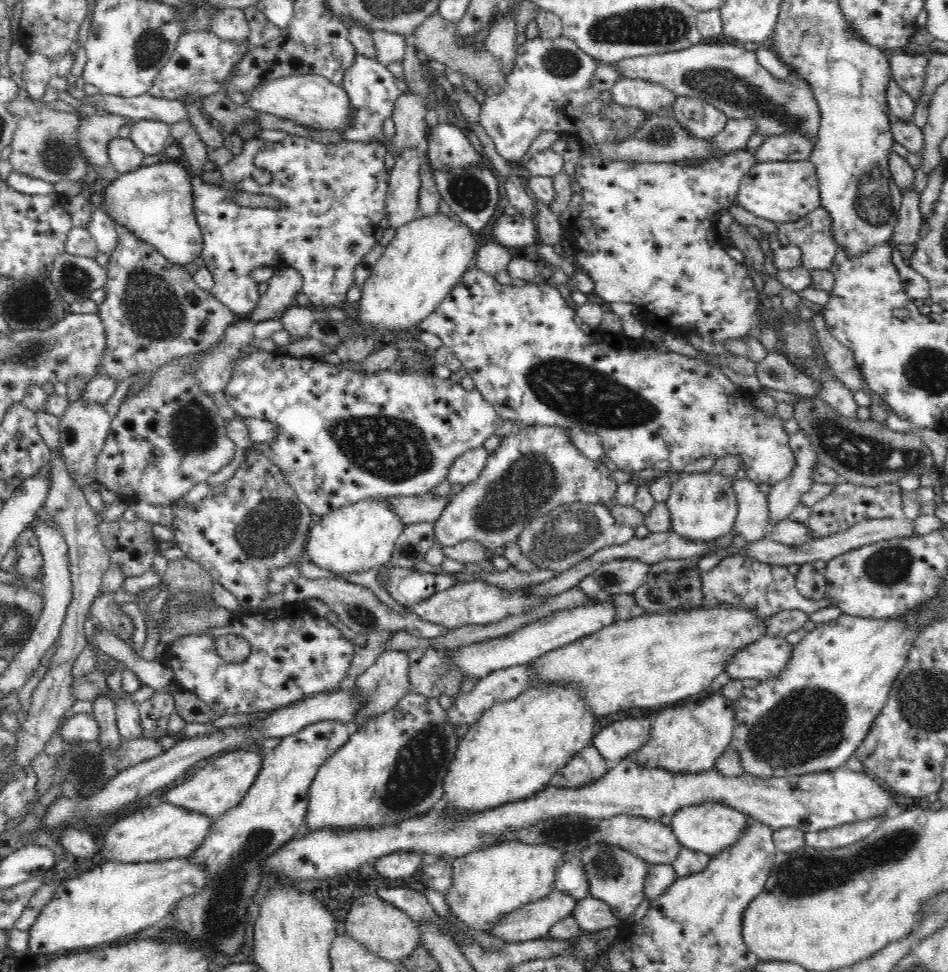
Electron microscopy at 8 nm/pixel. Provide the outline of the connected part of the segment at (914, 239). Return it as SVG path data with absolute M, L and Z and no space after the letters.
M912 186L908 192L904 192L903 194L891 241L896 243L896 245L917 245L920 240L918 234L922 223L920 196L916 192L915 186Z

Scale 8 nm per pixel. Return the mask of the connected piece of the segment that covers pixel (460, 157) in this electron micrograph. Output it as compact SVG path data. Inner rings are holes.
M450 122L439 123L435 128L428 129L426 137L426 156L434 171L446 171L449 166L452 166L452 169L462 169L489 165L484 154L476 152L476 148L470 144L466 134Z

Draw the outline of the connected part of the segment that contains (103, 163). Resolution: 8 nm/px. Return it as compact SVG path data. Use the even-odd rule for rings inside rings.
M97 112L92 116L81 117L78 141L76 147L82 156L86 156L92 172L91 178L102 178L108 181L108 186L115 181L120 174L109 162L106 149L109 143L118 137L119 130L126 125L125 117Z

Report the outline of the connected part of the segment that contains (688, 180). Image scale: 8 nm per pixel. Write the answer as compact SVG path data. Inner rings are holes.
M744 149L736 150L732 154L712 160L712 162L704 162L697 165L680 165L672 162L621 162L620 160L603 160L599 156L585 156L580 161L576 169L577 188L583 195L580 202L580 213L577 217L577 228L573 232L573 253L578 264L588 272L588 276L594 281L595 287L593 293L601 302L623 302L632 303L637 310L642 313L642 319L646 324L650 324L654 328L660 329L664 333L674 333L677 336L694 332L700 336L710 336L716 342L726 342L726 340L734 340L734 338L760 338L762 334L762 326L768 324L770 319L762 318L760 314L760 292L754 286L752 276L746 271L746 265L739 263L731 258L725 248L720 246L720 242L716 238L710 236L710 226L714 226L712 216L736 203L739 194L740 182L744 176L757 164L755 155Z

